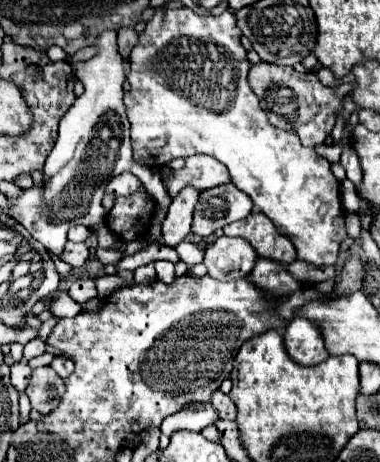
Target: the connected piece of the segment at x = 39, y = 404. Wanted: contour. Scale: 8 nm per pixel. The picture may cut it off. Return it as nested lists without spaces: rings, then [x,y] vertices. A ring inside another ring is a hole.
[[[52,367],[32,369],[30,385],[26,389],[32,409],[36,409],[42,415],[48,415],[50,411],[54,411],[58,407],[54,399],[54,389],[58,389],[58,403],[60,403],[66,387],[64,387],[64,381],[58,377],[58,373]]]

